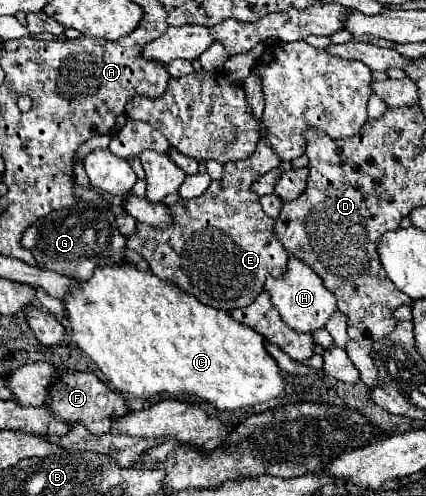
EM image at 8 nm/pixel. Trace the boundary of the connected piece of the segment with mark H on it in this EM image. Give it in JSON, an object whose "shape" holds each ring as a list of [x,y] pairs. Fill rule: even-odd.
{"shape":[[[289,254],[287,270],[279,278],[273,278],[273,276],[267,278],[265,290],[271,294],[271,302],[277,306],[283,322],[297,332],[313,332],[323,328],[327,318],[337,310],[337,304],[335,304],[337,300],[325,288],[323,280],[303,260],[299,260],[293,254]]]}

